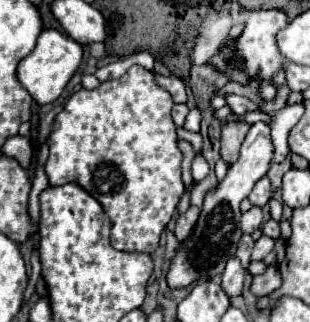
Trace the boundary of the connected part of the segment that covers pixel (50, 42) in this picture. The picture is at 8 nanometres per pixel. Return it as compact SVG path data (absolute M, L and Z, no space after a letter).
M47 29L39 35L35 49L25 59L21 59L21 63L17 65L17 79L27 89L27 93L33 97L33 101L37 101L39 105L53 103L63 93L65 85L77 71L81 57L83 57L83 47L77 41L73 41L65 33Z

